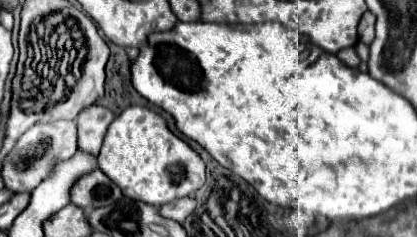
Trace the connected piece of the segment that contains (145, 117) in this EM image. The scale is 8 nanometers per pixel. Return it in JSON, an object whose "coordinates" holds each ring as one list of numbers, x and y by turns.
{"coordinates":[[127,107,113,119,97,157,99,169,121,187,123,195,149,205,163,205,191,197,205,183,205,163,179,137,175,137,161,115,147,107]]}

